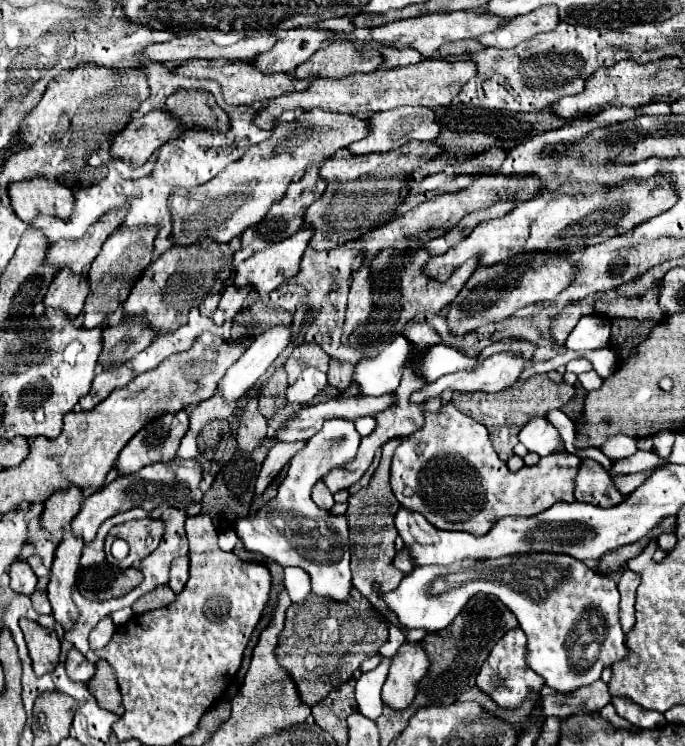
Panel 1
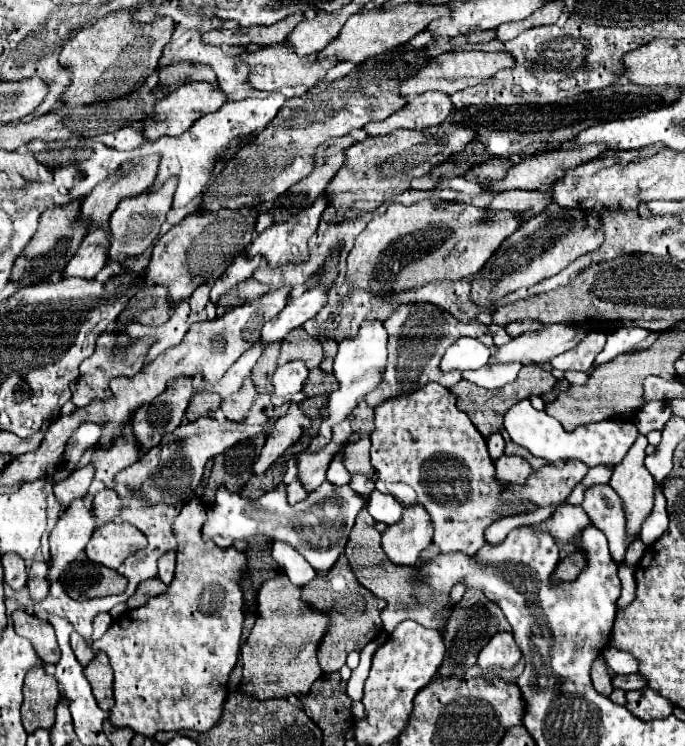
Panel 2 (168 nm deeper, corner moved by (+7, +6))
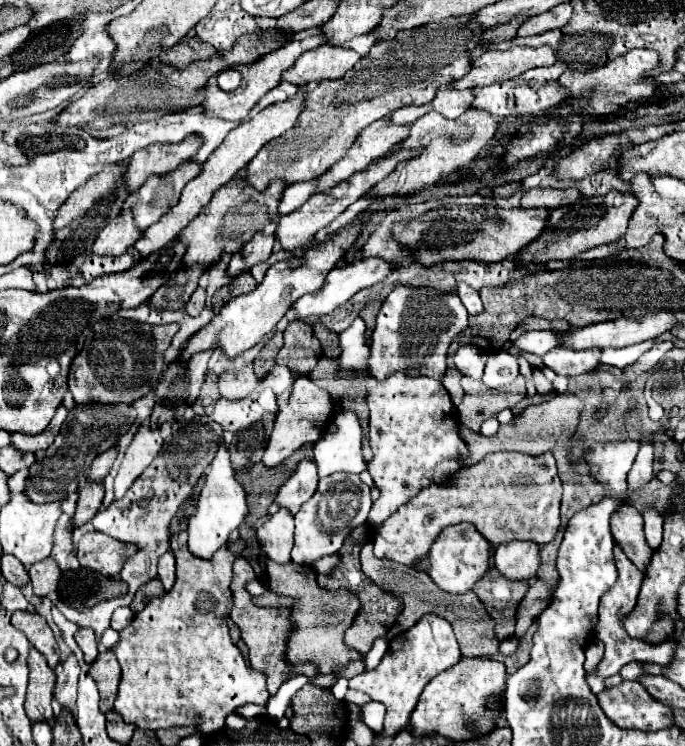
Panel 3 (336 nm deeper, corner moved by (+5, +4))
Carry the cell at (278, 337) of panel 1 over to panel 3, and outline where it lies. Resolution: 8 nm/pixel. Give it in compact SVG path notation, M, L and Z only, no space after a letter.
M365 259L365 261L351 261L351 263L341 263L335 269L331 269L325 277L325 283L321 285L321 289L317 289L315 293L303 295L293 303L293 309L297 313L297 319L307 319L307 317L321 317L327 313L333 313L337 307L341 307L347 299L351 299L357 291L375 285L377 281L381 281L393 267L397 267L397 263L389 263L385 259Z

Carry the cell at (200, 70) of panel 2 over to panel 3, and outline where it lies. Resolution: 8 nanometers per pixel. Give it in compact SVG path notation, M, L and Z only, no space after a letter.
M187 37L183 41L179 41L179 45L171 47L169 51L165 51L161 55L161 63L165 65L175 65L177 69L185 69L191 63L199 63L199 61L209 61L211 57L215 57L217 51L207 45L207 43L199 43L193 37Z

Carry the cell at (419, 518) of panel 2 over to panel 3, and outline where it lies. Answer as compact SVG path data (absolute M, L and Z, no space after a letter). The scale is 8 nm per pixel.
M515 451L489 453L483 461L455 475L447 485L433 483L401 505L381 527L375 529L375 557L413 567L415 561L427 557L443 527L461 521L477 525L477 531L493 547L511 539L529 539L545 545L559 529L561 493L563 489L551 453L539 457Z

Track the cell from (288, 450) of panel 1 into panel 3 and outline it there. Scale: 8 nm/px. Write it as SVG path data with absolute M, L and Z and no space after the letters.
M299 377L293 385L293 393L285 405L279 407L277 419L273 425L273 433L269 437L267 449L263 453L263 465L275 467L283 459L287 459L295 449L299 449L305 443L315 443L323 435L323 427L327 427L327 421L333 415L333 401L331 395L323 389L319 389L309 377Z

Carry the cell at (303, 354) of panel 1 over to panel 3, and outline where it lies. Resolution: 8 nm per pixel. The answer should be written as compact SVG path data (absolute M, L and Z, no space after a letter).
M291 321L285 329L285 345L277 355L279 365L287 365L291 371L309 375L321 357L321 345L313 335L313 329L303 321Z

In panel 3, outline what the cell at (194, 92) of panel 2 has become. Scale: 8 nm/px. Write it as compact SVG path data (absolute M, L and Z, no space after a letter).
M323 33L309 35L307 39L303 39L303 41L299 41L299 43L293 41L293 43L283 45L281 49L269 53L267 57L261 57L259 61L253 61L251 65L239 65L237 69L241 71L243 81L241 81L241 85L239 85L235 91L229 91L229 93L225 93L223 89L219 89L217 77L211 77L211 79L207 81L207 85L203 87L203 101L201 101L201 105L199 105L199 107L201 107L201 113L203 113L203 115L209 115L209 117L219 117L219 119L223 119L223 121L235 121L235 123L243 121L243 119L249 115L251 107L259 101L259 97L261 97L263 93L267 93L269 89L273 89L273 87L279 85L281 73L283 73L285 69L289 69L301 53L323 45L325 41L327 41L327 39L325 39Z

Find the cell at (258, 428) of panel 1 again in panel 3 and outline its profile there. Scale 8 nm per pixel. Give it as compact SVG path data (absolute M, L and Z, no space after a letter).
M251 367L235 369L235 371L225 371L219 379L219 391L225 399L229 401L239 401L245 399L251 391L255 391L259 379L255 377Z

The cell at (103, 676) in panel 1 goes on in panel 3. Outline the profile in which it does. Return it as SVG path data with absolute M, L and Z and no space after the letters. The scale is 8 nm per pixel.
M113 651L99 653L99 657L91 663L89 673L99 685L101 711L103 713L111 711L113 703L117 699L117 685L119 685L119 675L121 675L121 669L119 669L119 663L117 663Z

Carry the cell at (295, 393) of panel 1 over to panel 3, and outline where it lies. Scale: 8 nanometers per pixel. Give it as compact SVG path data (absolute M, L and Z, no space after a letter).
M275 365L271 369L271 373L265 377L265 383L277 395L281 395L281 393L287 393L293 387L293 381L297 381L297 379L299 379L299 373L293 373L291 369L287 369L283 365Z

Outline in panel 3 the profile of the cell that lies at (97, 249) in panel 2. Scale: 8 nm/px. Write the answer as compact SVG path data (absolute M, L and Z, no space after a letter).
M123 211L121 215L117 215L95 239L91 253L93 255L111 255L111 257L121 257L129 245L133 245L137 239L141 237L141 233L137 231L135 223L133 223L133 215L131 211Z

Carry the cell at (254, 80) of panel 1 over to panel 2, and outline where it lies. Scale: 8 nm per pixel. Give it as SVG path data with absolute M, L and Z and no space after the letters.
M269 45L269 47L263 47L259 51L255 51L253 55L249 55L249 59L245 59L249 63L249 83L255 87L255 89L263 89L263 91L277 91L281 89L283 85L307 85L307 87L313 87L315 83L319 83L325 73L335 67L339 63L339 59L335 57L329 57L329 59L317 59L317 57L301 57L293 51L293 47L289 45Z

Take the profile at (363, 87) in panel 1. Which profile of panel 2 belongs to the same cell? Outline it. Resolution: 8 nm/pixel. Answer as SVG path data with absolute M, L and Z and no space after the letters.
M459 51L459 53L445 53L435 59L427 67L419 71L419 75L413 75L401 83L401 95L411 97L425 91L443 91L447 95L453 95L455 91L461 91L465 87L479 85L487 79L491 79L499 69L511 69L515 67L515 59L511 53L497 51L497 53L483 53L483 51Z

